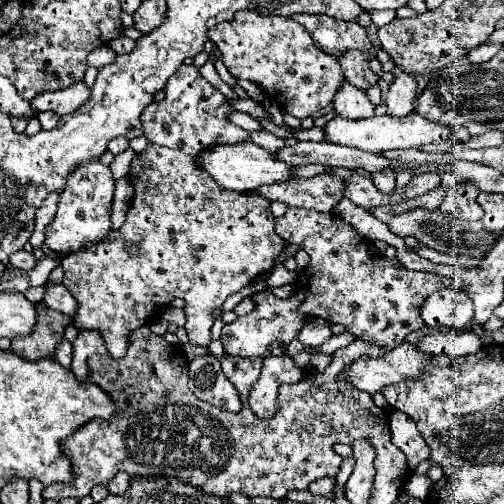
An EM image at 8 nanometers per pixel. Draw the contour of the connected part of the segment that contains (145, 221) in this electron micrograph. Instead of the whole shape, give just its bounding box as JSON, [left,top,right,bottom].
[62,144,284,358]

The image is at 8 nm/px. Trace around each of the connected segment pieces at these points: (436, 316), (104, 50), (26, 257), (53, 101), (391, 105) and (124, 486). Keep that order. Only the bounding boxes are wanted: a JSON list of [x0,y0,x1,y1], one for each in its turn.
[[422,288,474,330],[88,46,118,68],[10,250,36,270],[32,82,90,116],[386,66,416,116],[108,472,132,494]]

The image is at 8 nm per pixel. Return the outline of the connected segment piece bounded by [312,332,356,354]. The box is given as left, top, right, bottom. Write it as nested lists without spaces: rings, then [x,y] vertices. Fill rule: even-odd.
[[[348,332],[334,334],[334,336],[330,336],[330,340],[328,340],[328,342],[324,342],[324,344],[322,344],[322,346],[318,346],[318,348],[314,348],[312,352],[314,352],[314,354],[316,354],[316,352],[320,352],[320,354],[334,354],[336,350],[340,350],[340,348],[348,346],[354,338],[356,338],[356,336],[354,336],[354,334],[348,334]]]

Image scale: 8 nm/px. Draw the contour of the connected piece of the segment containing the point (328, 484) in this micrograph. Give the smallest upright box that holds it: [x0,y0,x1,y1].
[308,478,336,496]

